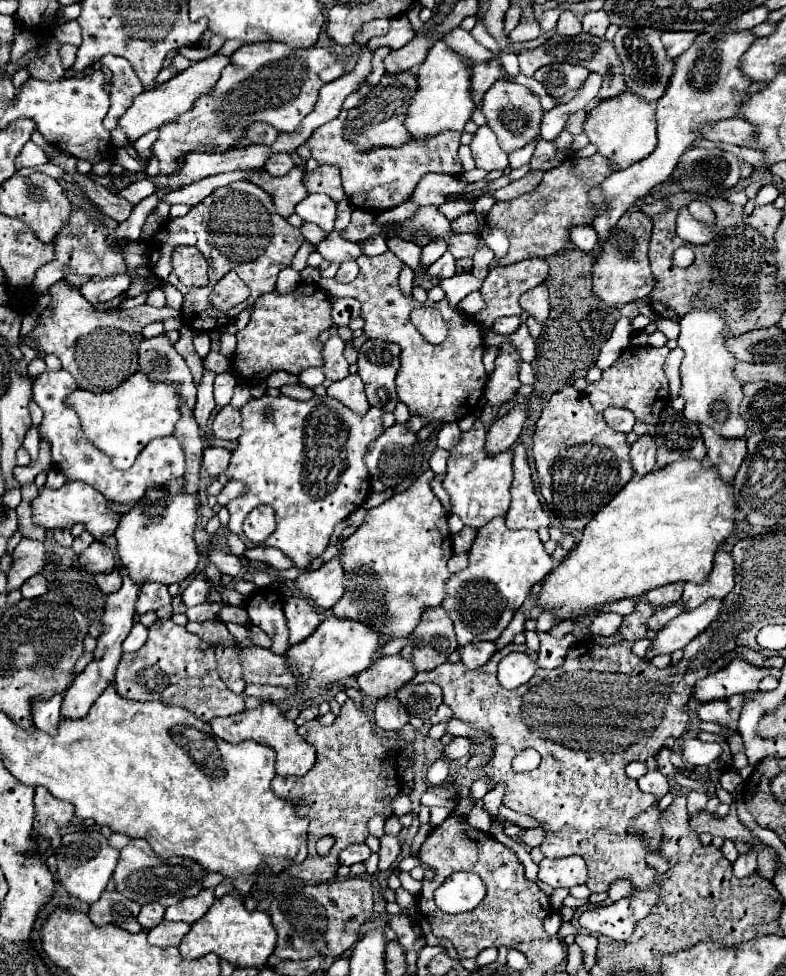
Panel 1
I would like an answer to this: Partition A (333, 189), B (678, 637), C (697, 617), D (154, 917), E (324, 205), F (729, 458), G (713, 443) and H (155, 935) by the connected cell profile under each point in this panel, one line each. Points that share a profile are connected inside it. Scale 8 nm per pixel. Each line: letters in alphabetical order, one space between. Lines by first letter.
A
B C
D
E
F G
H

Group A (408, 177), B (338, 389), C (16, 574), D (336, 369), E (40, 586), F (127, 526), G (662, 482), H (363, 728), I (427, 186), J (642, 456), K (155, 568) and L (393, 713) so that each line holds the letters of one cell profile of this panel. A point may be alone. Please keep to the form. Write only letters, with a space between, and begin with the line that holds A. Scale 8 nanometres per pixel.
A
B
C
D
E
F K
G
H
I
J
L

